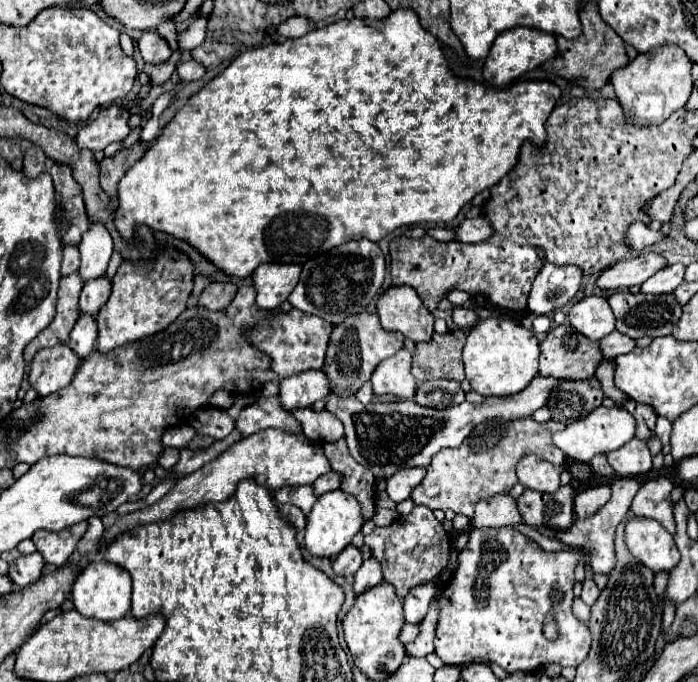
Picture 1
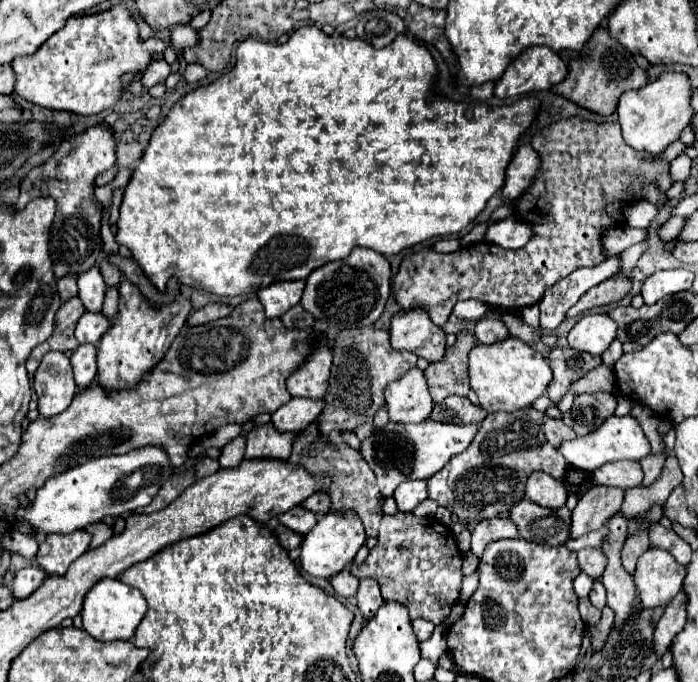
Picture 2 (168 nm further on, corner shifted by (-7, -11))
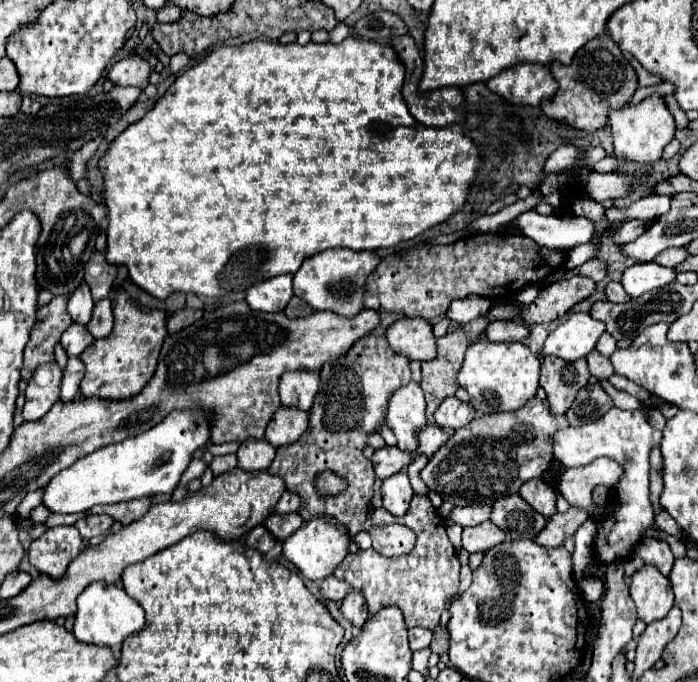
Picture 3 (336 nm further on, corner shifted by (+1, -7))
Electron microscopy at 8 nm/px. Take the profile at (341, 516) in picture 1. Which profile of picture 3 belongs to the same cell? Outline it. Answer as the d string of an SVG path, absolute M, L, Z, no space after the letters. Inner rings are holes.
M310 520L310 522L304 522L304 526L298 528L294 536L290 536L290 540L284 540L282 556L288 562L292 562L302 572L302 576L306 576L308 580L320 582L332 576L336 566L344 560L344 556L348 554L348 544L350 544L350 538L346 536L346 528L342 528L338 522Z

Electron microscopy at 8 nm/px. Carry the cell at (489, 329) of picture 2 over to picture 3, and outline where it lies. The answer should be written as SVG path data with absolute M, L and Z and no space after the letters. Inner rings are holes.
M516 320L490 322L486 328L486 340L490 342L520 342L528 336L528 328Z

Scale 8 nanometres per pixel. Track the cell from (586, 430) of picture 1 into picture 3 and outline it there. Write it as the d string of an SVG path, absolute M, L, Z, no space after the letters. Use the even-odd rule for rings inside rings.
M610 408L596 422L564 428L554 434L554 458L564 466L586 466L592 460L606 456L622 464L622 480L614 484L614 504L610 514L598 520L598 532L594 540L596 558L602 564L622 564L632 550L642 540L642 532L654 524L654 510L648 498L648 454L662 440L662 432L650 426L646 414L642 410L620 410Z

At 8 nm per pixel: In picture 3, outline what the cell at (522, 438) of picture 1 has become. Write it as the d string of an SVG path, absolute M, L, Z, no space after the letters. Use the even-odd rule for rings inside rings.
M534 396L528 404L514 412L492 412L474 418L470 424L454 430L446 444L430 458L426 468L420 472L424 484L436 490L444 500L452 502L454 506L470 506L470 504L488 504L492 506L494 500L500 500L504 494L516 494L520 486L532 478L538 478L552 460L552 436L556 430L568 428L564 416L554 416L546 400Z

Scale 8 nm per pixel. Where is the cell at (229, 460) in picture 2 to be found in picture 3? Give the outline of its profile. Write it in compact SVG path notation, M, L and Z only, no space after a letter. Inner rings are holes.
M226 454L226 456L214 456L212 462L210 462L210 470L214 472L214 476L220 476L220 474L226 474L230 470L236 468L236 454Z

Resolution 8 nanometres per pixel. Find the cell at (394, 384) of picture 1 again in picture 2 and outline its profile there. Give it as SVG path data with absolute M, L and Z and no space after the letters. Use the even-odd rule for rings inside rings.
M412 368L406 376L386 386L386 408L394 422L422 422L432 412L432 398L422 370Z

